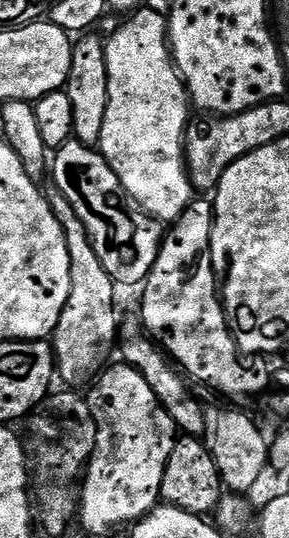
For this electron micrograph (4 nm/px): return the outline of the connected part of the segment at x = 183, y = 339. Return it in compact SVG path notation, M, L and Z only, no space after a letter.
M194 198L187 210L178 220L172 221L173 228L164 233L161 249L155 258L155 266L143 285L145 293L141 296L140 323L144 331L164 351L168 359L190 381L198 380L225 396L257 396L269 384L269 364L264 355L246 356L238 348L233 333L225 319L225 310L221 307L219 295L219 277L213 272L213 263L209 247L213 233L213 202L209 198Z

